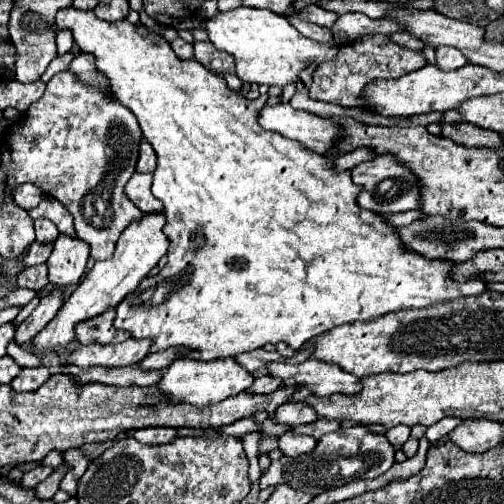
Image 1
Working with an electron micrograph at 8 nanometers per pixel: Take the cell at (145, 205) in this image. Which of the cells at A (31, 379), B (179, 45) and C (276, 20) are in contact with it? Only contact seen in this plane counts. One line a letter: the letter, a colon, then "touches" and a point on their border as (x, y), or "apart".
A: apart
B: apart
C: apart

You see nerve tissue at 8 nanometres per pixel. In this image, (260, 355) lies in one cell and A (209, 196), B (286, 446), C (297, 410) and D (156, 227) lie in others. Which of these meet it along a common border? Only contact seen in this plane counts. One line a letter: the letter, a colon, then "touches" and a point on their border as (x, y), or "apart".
A: touches (246, 351)
B: apart
C: apart
D: apart

